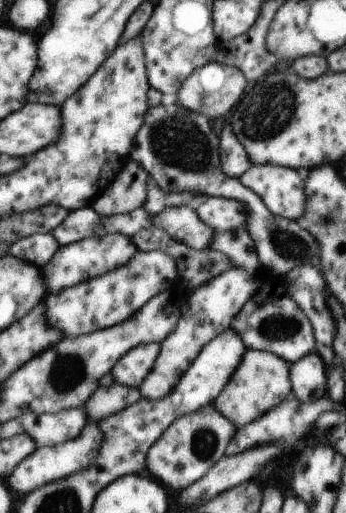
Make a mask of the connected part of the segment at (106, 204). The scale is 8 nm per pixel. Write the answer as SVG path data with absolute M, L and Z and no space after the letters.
M128 159L113 182L89 205L97 214L115 216L140 208L150 177L144 168Z

